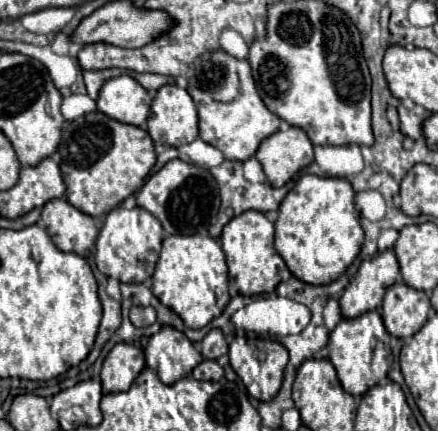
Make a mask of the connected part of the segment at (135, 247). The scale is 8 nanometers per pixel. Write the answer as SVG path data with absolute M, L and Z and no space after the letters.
M116 207L106 215L104 227L102 227L102 231L96 239L97 268L106 277L116 277L122 283L142 283L144 279L148 279L154 273L156 261L158 261L158 255L160 255L160 245L162 245L162 225L152 213L148 213L146 209L140 209L140 207L134 207L134 209Z

